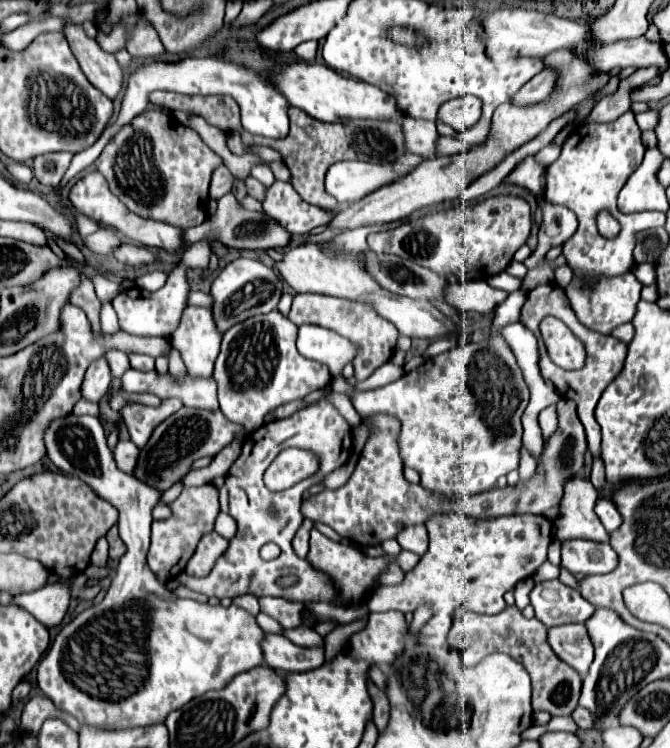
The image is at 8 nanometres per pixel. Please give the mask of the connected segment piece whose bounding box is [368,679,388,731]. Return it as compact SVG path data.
M368 679L368 691L372 693L372 703L374 703L374 723L378 727L378 731L384 731L386 723L388 723L388 699L386 693L376 687L372 683L372 679Z

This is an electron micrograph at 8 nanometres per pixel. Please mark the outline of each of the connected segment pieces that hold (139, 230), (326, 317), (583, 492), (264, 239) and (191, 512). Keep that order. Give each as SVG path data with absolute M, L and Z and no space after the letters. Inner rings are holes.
M92 171L92 173L84 175L82 179L78 179L78 181L72 185L72 189L70 189L70 193L68 193L68 199L72 201L72 205L74 205L82 215L86 215L86 217L98 221L100 225L110 225L112 229L116 229L122 237L126 237L126 239L132 241L132 243L150 245L150 247L162 247L162 249L168 249L168 251L174 251L174 249L180 249L180 247L182 247L182 241L180 241L182 229L172 227L172 225L166 225L166 223L160 223L160 221L142 219L142 217L138 217L136 213L128 211L128 209L120 203L120 199L110 193L106 179L104 179L102 173L98 173L98 171Z
M316 293L294 295L288 319L292 319L296 325L316 323L320 327L328 327L328 329L336 331L338 335L348 337L350 341L358 343L360 345L360 353L354 359L356 379L370 377L374 373L374 369L384 365L392 357L394 347L396 347L396 339L398 339L398 329L390 321L378 317L372 311L372 307L368 307L364 303L344 301L344 299L338 299L338 297L328 297L328 295L316 295Z
M572 477L564 485L564 497L560 501L560 517L554 521L558 539L590 539L608 541L608 531L600 525L594 513L598 493L594 485L582 477Z
M234 193L224 195L222 199L218 199L218 209L216 213L206 219L202 225L190 227L184 231L184 245L190 247L198 241L210 239L214 243L222 243L228 249L238 249L238 251L268 251L268 249L286 249L292 241L292 235L286 227L282 227L278 221L270 219L264 213L254 213L254 211L246 211L238 205Z
M212 483L200 485L200 487L186 487L184 497L178 497L176 503L170 503L168 507L172 515L168 519L152 523L150 549L146 555L148 567L152 569L152 573L156 573L156 579L160 579L162 583L168 583L172 577L180 575L186 569L188 559L196 551L200 537L214 531L214 521L220 513L218 489Z

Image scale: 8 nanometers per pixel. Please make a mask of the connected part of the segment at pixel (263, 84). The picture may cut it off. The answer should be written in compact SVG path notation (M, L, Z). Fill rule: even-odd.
M186 57L176 63L148 61L140 67L136 67L126 79L126 93L122 99L122 109L120 109L118 121L112 127L108 127L98 141L108 143L122 125L128 125L136 115L146 111L148 93L152 93L156 89L174 91L174 93L182 93L182 95L230 95L232 99L238 101L238 105L242 109L242 127L246 131L250 131L252 135L268 137L268 139L284 139L288 135L288 115L286 115L288 101L260 73L232 65L232 63L222 63L216 59Z

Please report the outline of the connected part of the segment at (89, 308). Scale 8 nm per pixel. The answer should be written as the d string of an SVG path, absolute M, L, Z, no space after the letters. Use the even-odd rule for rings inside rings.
M88 277L70 293L68 303L84 309L84 313L88 315L88 319L90 319L90 323L92 323L92 329L94 329L96 333L102 331L102 329L100 329L100 321L98 321L100 301L98 301L98 297L96 297L96 293L94 293L94 287L92 287L92 281L90 281Z

